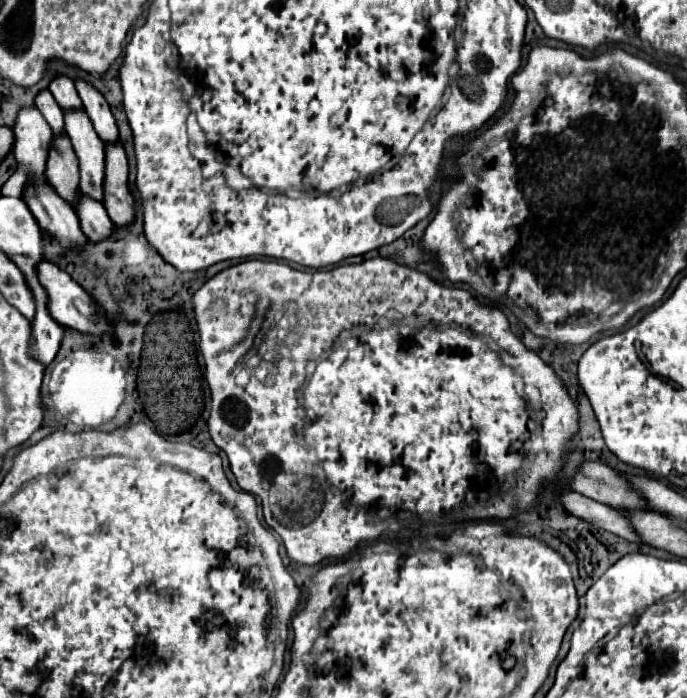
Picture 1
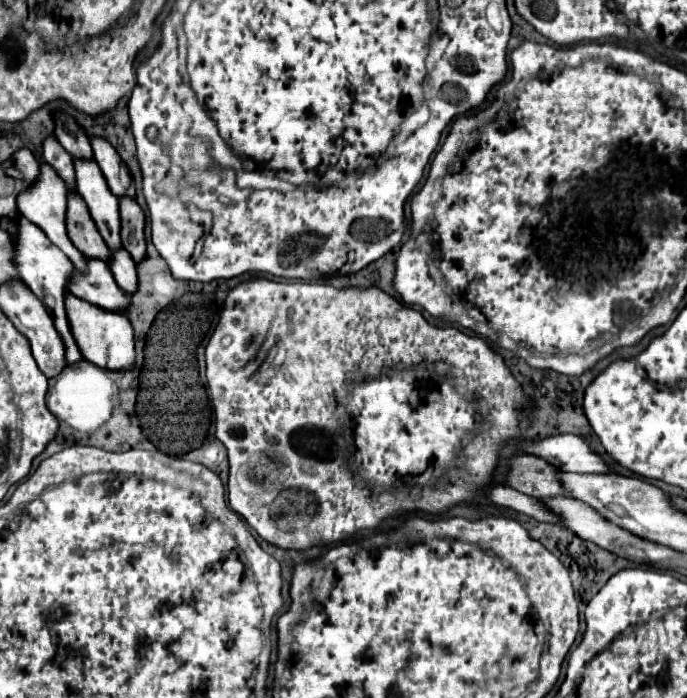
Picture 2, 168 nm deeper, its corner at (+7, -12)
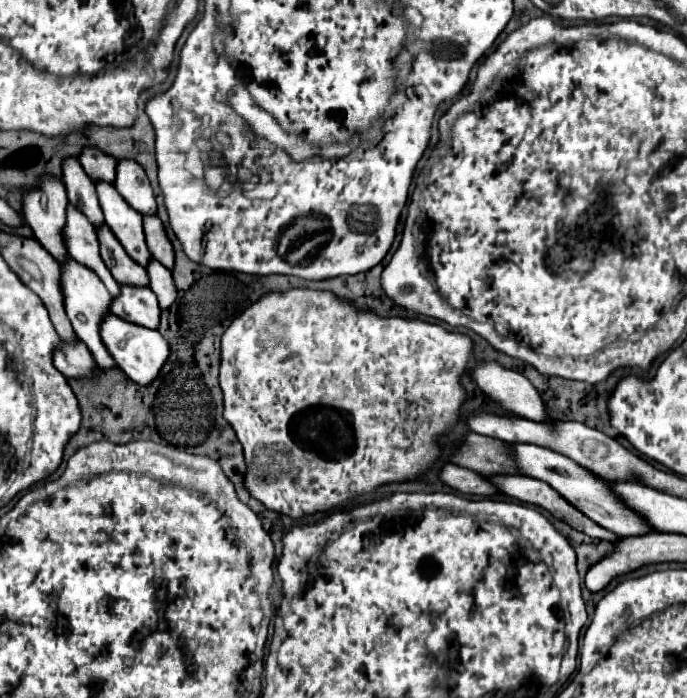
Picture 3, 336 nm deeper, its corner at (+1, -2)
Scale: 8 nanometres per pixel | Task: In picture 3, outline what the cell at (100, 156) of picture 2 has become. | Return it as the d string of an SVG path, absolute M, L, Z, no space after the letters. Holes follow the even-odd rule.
M120 159L118 161L114 187L142 215L156 213L156 201L154 201L152 187L144 175L144 169L134 159Z

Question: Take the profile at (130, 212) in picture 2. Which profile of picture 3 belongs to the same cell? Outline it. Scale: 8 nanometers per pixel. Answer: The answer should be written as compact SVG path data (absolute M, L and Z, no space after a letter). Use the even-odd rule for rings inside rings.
M144 215L142 223L144 223L144 235L146 235L146 245L148 245L150 253L166 269L170 269L174 265L174 251L172 251L168 237L166 237L162 221L158 219L158 215Z

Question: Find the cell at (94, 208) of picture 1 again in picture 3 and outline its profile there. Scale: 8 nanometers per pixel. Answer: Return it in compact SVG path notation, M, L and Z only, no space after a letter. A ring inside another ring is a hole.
M150 259L146 265L146 273L148 273L148 287L156 293L160 307L162 309L170 307L174 303L174 295L176 295L170 269L162 267L156 259Z

